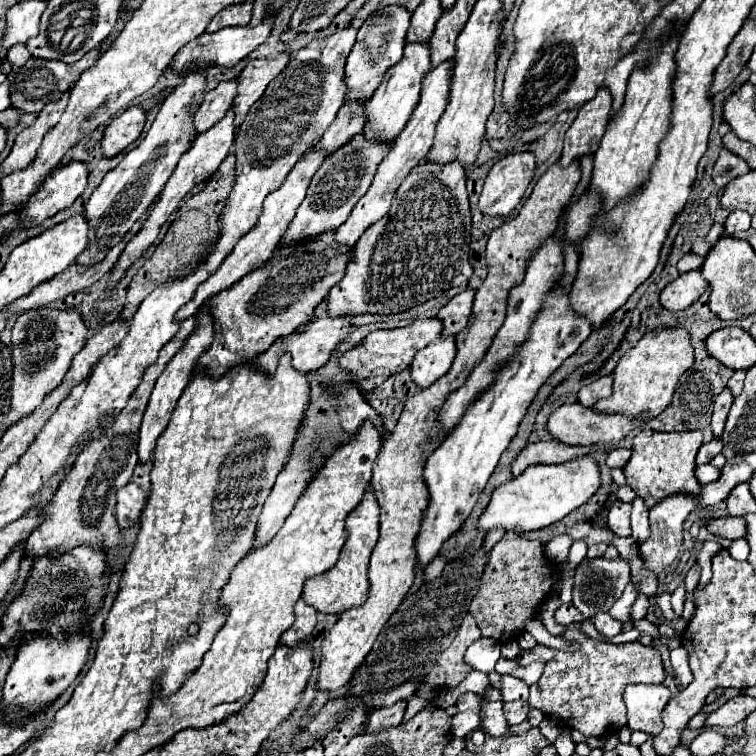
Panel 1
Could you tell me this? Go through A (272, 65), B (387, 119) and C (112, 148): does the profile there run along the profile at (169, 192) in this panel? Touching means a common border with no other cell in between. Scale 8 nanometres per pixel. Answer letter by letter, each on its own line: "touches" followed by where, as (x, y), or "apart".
A: touches (234, 118)
B: apart
C: apart

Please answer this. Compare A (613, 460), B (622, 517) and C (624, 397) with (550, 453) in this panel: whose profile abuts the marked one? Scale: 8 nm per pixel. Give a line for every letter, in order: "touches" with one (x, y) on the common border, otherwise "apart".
A: apart
B: apart
C: apart

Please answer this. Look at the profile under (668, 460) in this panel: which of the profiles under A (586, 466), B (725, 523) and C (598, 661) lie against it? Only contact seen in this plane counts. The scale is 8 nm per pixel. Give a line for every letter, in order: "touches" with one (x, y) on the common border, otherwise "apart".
A: apart
B: apart
C: apart

